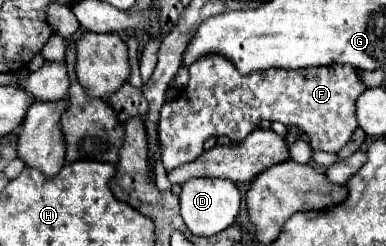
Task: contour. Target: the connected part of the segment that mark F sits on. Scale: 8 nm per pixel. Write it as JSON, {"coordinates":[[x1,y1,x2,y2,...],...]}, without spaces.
{"coordinates":[[201,57,189,67,191,79,187,85,187,97,177,97,171,103,161,107,159,117,159,139,163,145,163,165,165,169,175,169,179,165,195,161,203,153,203,143,207,137,227,135,231,141,245,139,253,129,257,129,259,119,281,121,285,125,297,125,303,129,311,141,315,151,329,151,339,153,343,149,353,131,359,127,355,117,355,101,367,89,361,81,357,69,351,65,335,65,325,69,265,69,265,73,251,73,249,77,241,77,225,57]]}

